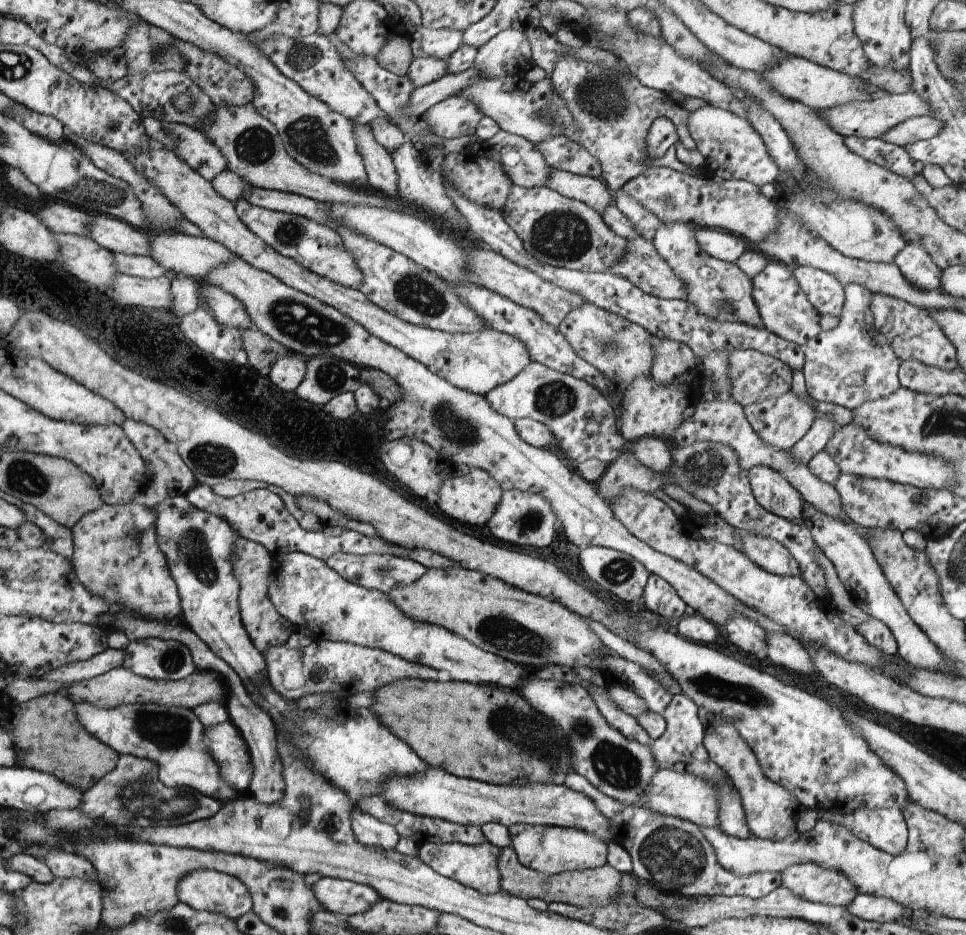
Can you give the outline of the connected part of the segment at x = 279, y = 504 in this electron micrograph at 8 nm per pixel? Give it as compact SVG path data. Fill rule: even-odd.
M207 485L197 486L186 494L188 501L198 509L224 518L239 533L240 537L262 544L271 556L281 553L305 553L316 559L327 561L337 553L353 553L368 555L371 553L392 554L388 542L379 536L368 537L346 529L340 536L328 536L322 531L307 532L287 510L282 498L267 489L255 489L234 497L222 497L212 491Z

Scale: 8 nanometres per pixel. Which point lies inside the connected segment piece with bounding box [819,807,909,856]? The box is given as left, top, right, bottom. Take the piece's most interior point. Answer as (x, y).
(885, 829)

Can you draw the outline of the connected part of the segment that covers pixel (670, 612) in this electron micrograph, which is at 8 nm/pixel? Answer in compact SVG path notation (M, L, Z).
M651 575L647 581L642 602L650 611L664 618L676 618L676 620L684 615L687 606L675 589L657 575Z

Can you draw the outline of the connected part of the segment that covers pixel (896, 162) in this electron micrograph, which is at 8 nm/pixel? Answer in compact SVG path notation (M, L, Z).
M846 137L843 140L850 151L892 173L910 180L922 173L923 165L919 161L913 160L904 147L881 139Z

